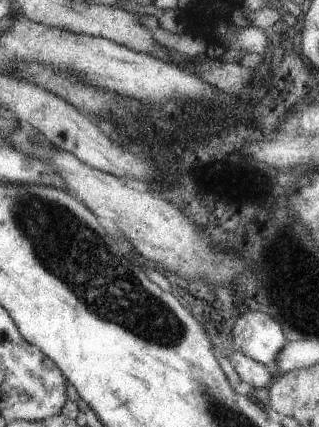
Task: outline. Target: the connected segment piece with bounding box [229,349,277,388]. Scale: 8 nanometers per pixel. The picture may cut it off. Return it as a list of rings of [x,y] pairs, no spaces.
[[[242,350],[232,353],[229,359],[240,379],[253,388],[269,388],[277,377],[269,366],[245,356]]]

